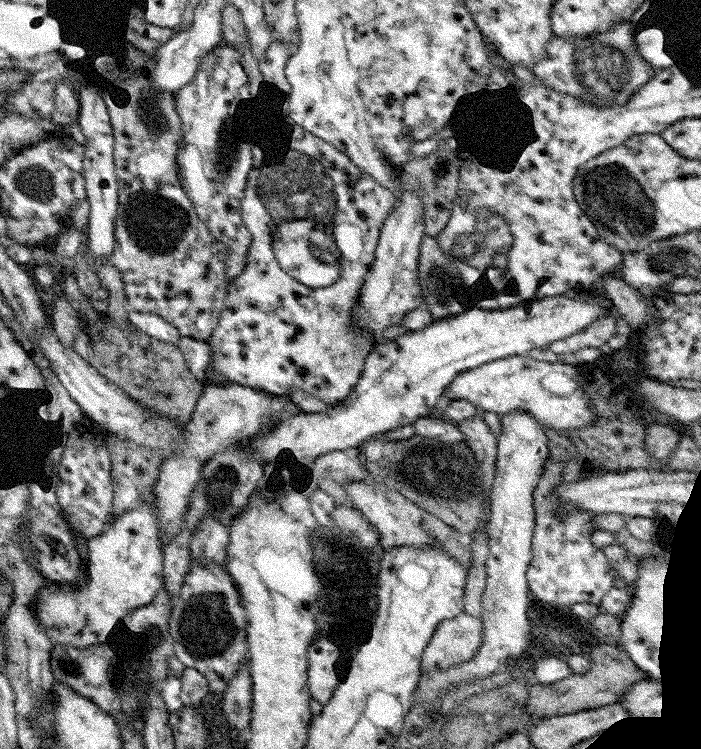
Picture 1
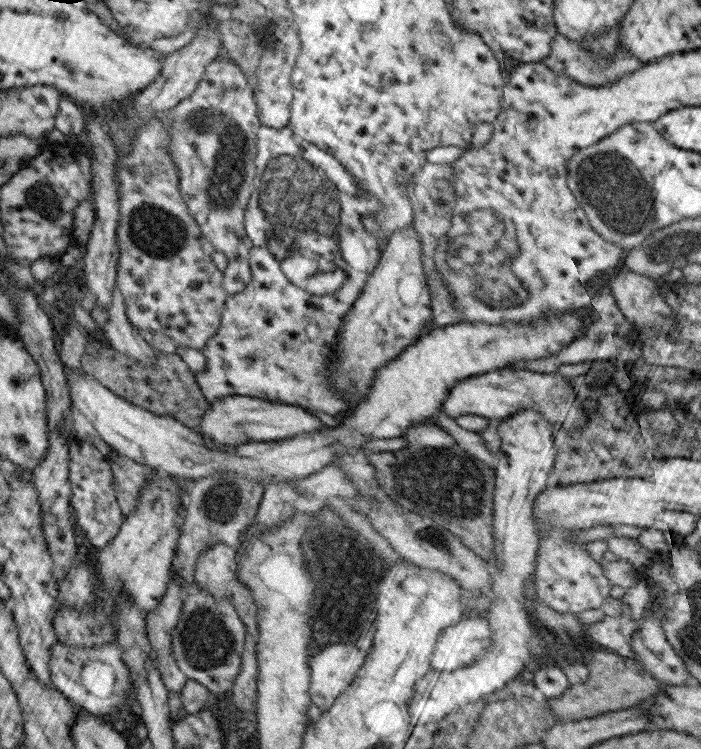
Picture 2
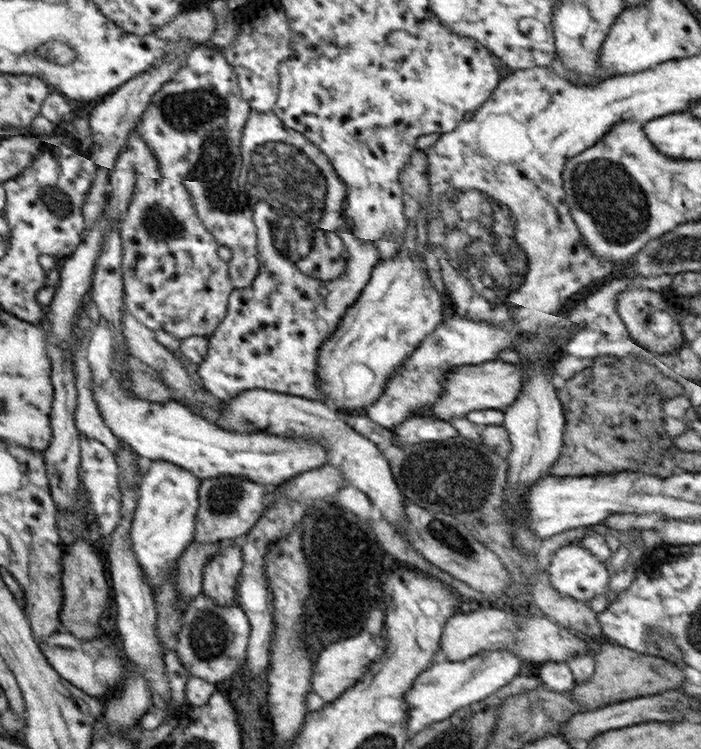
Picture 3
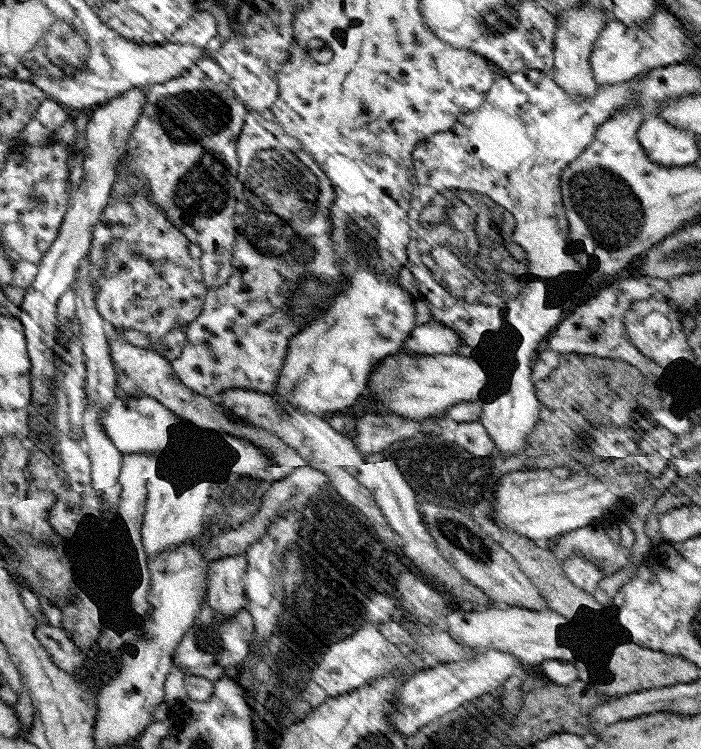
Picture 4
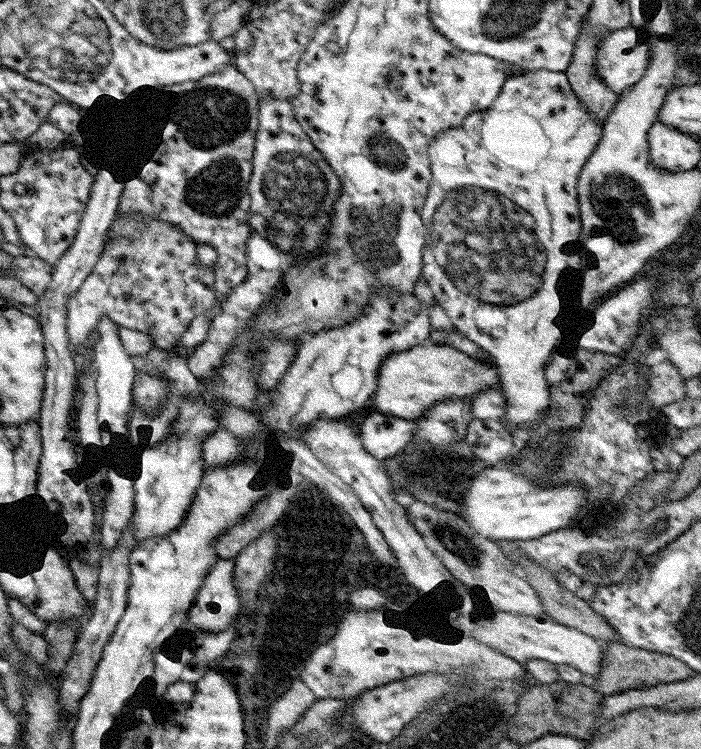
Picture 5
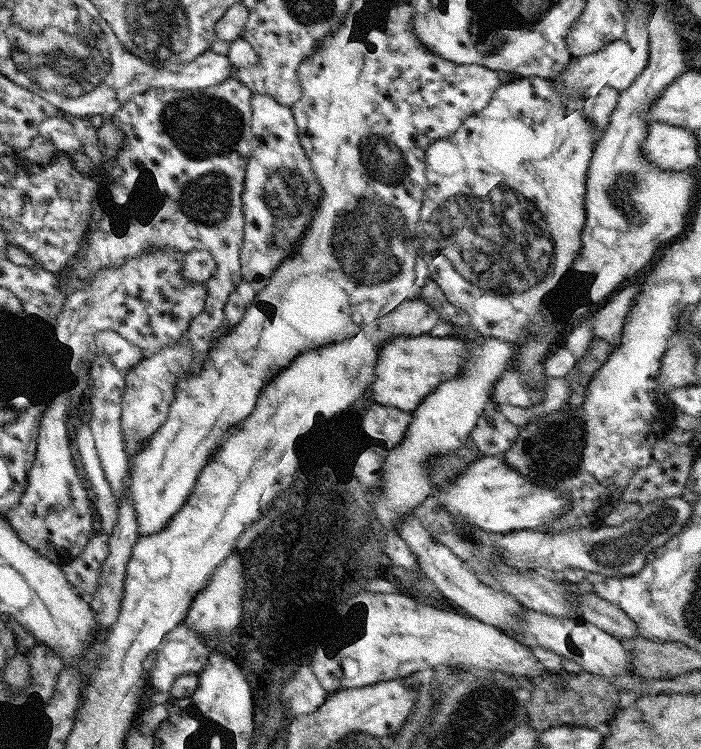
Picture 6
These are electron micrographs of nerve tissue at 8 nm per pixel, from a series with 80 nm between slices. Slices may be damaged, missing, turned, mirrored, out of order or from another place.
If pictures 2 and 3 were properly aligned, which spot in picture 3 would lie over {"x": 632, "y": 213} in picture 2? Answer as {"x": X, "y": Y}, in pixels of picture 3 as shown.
{"x": 625, "y": 219}

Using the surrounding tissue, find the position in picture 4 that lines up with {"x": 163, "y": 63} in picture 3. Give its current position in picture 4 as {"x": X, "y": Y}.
{"x": 158, "y": 68}

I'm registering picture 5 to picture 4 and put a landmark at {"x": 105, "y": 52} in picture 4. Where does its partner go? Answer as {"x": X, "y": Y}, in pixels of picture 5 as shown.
{"x": 120, "y": 51}

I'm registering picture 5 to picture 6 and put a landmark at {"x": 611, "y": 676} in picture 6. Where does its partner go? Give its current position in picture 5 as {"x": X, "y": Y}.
{"x": 604, "y": 685}

